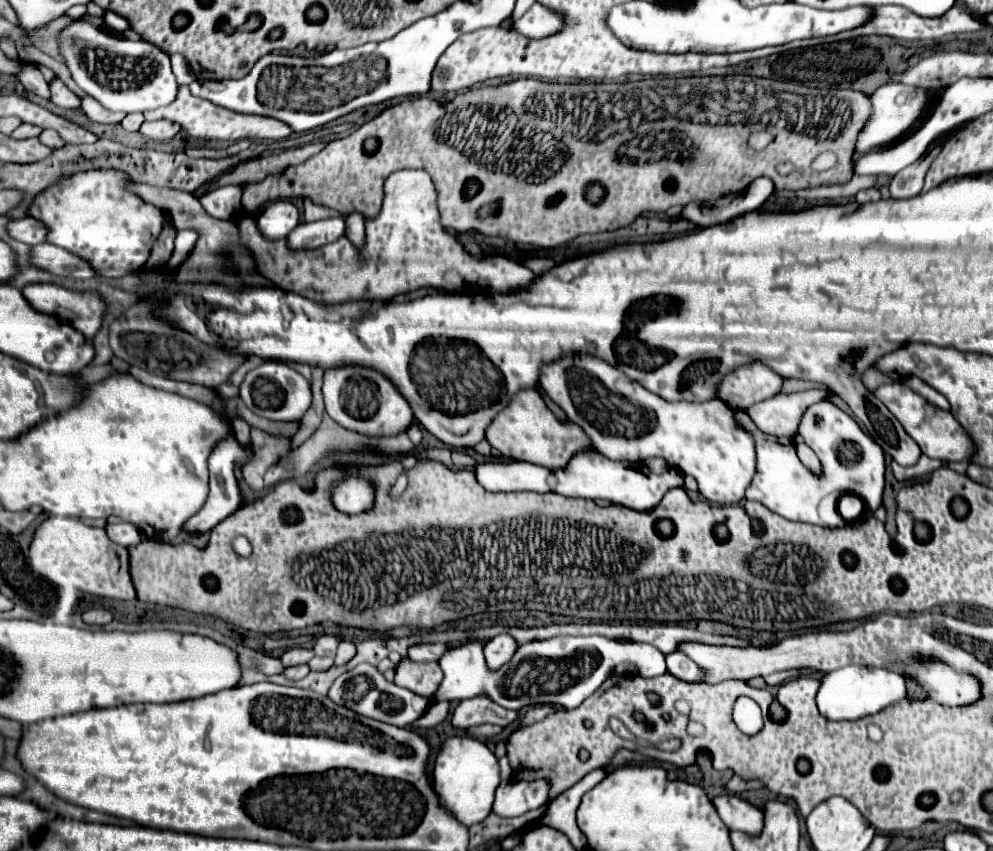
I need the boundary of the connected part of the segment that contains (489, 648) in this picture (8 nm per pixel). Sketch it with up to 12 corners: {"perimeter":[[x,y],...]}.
{"perimeter":[[507,634],[483,646],[487,664],[497,670],[509,662],[517,644]]}

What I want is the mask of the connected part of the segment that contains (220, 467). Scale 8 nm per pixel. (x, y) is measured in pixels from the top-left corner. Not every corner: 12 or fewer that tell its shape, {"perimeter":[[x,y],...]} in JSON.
{"perimeter":[[235,432],[209,456],[209,498],[187,520],[187,532],[207,532],[239,504],[235,468],[253,460]]}

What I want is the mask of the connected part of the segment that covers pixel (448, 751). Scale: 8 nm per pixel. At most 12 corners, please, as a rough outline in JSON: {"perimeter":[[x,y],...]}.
{"perimeter":[[453,736],[435,756],[433,782],[463,826],[483,822],[499,764],[483,742]]}

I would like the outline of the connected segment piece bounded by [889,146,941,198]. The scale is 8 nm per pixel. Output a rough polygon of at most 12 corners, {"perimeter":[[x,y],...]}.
{"perimeter":[[933,148],[893,176],[891,198],[913,198],[923,188],[925,172],[941,150]]}

